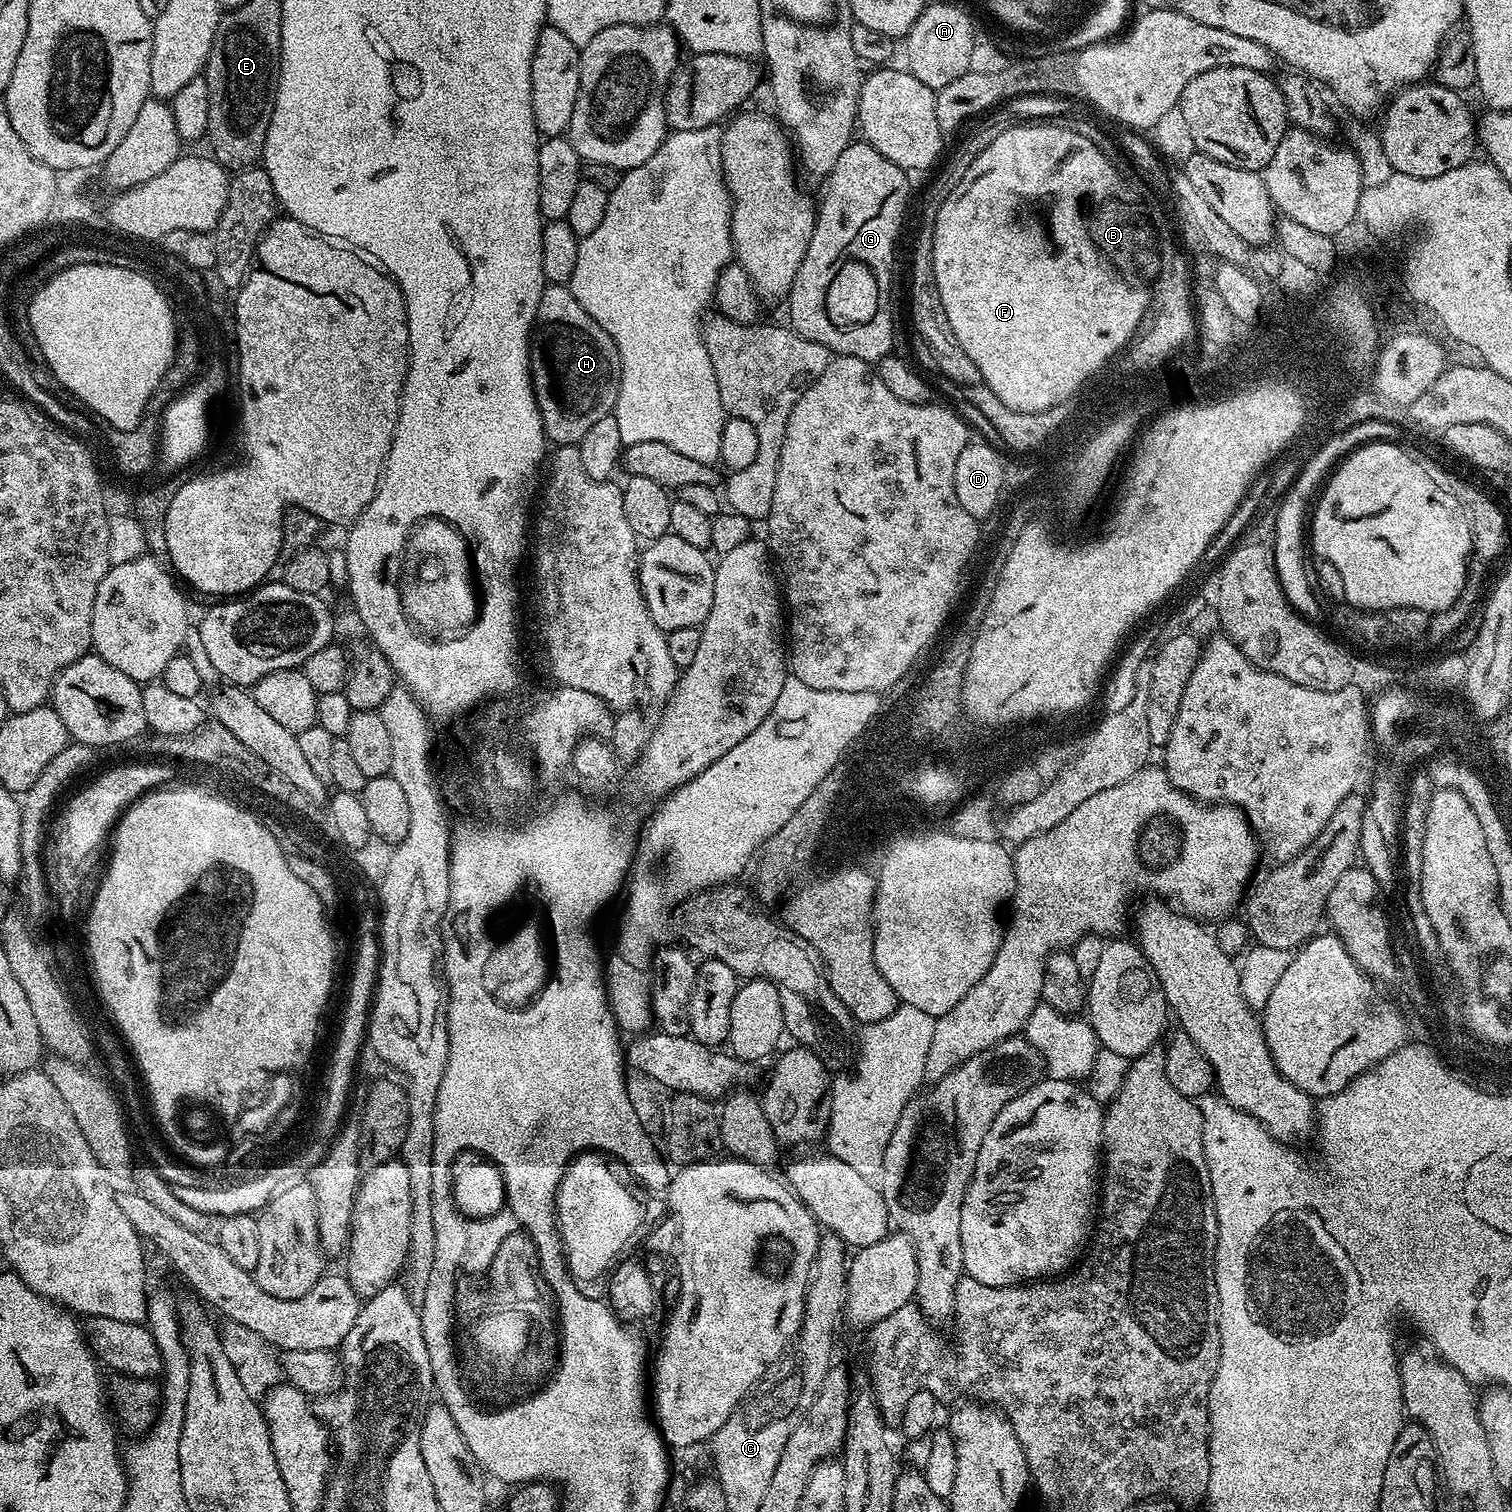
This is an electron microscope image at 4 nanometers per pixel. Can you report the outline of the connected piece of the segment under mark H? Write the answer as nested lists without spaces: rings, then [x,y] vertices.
[[[548,284],[544,289],[528,342],[528,366],[544,434],[553,445],[579,445],[590,426],[615,413],[622,374],[618,346],[578,306],[567,284]]]

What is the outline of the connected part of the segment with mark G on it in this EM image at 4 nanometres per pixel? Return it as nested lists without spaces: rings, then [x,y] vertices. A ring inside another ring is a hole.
[[[853,142],[846,146],[846,150],[842,150],[842,154],[838,154],[838,162],[834,162],[832,171],[828,173],[826,177],[826,183],[828,185],[824,188],[824,197],[821,198],[820,204],[818,200],[818,211],[816,214],[816,226],[814,228],[814,234],[810,238],[810,246],[806,248],[806,258],[802,258],[802,266],[798,266],[798,274],[794,278],[794,286],[788,291],[788,298],[786,301],[786,307],[788,307],[788,320],[792,331],[797,332],[802,338],[806,338],[810,342],[818,342],[822,346],[828,348],[829,353],[836,356],[853,356],[859,360],[867,360],[869,362],[879,362],[883,356],[893,355],[894,348],[892,343],[895,342],[896,336],[892,333],[892,259],[896,256],[896,239],[900,236],[900,223],[904,220],[904,211],[908,208],[908,196],[910,196],[910,189],[907,186],[905,169],[894,166],[894,162],[890,162],[890,158],[882,158],[882,154],[878,154],[878,150],[874,150],[874,146],[870,146],[867,142]]]

